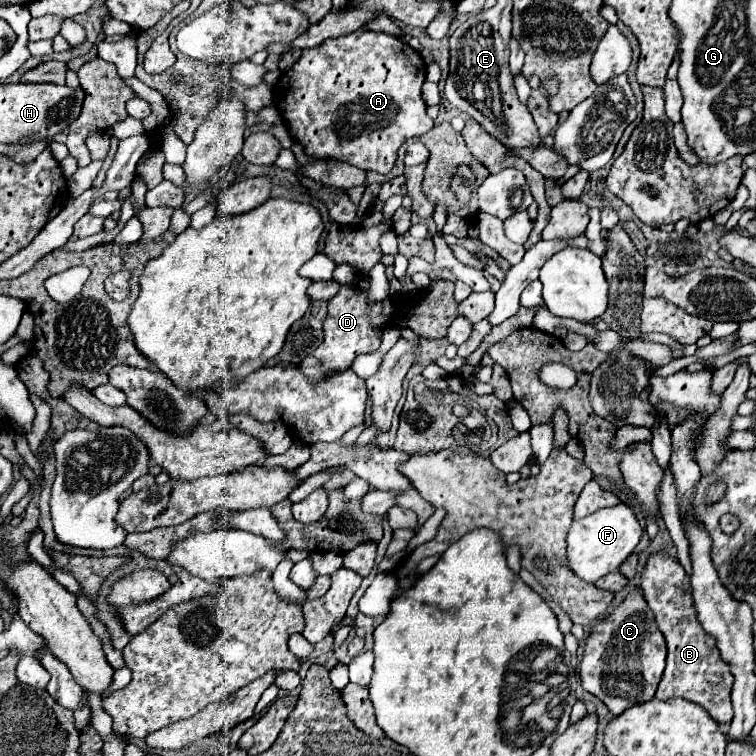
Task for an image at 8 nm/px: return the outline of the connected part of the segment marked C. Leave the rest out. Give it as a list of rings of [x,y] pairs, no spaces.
[[[633,589],[603,621],[591,627],[579,665],[581,687],[599,697],[613,715],[651,701],[665,669],[665,637],[655,625],[653,613],[641,589]]]

